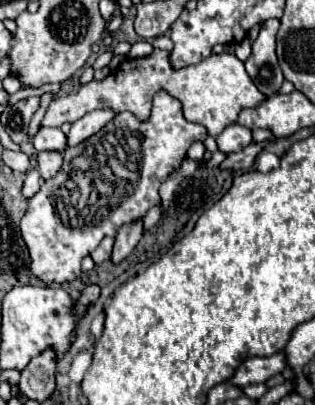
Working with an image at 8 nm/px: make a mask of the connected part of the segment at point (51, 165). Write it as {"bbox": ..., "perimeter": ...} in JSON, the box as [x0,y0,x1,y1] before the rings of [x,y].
{"bbox":[37,152,63,180],"perimeter":[[[41,152],[37,156],[37,162],[39,162],[39,174],[47,180],[61,168],[63,156],[59,152]]]}

